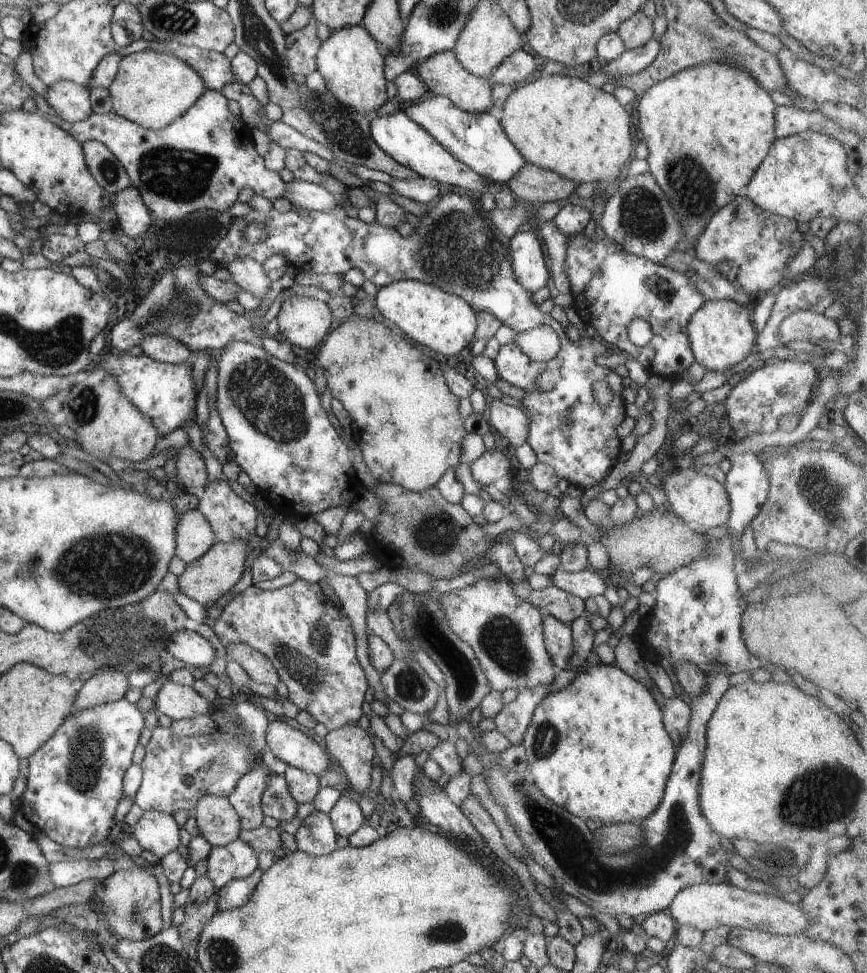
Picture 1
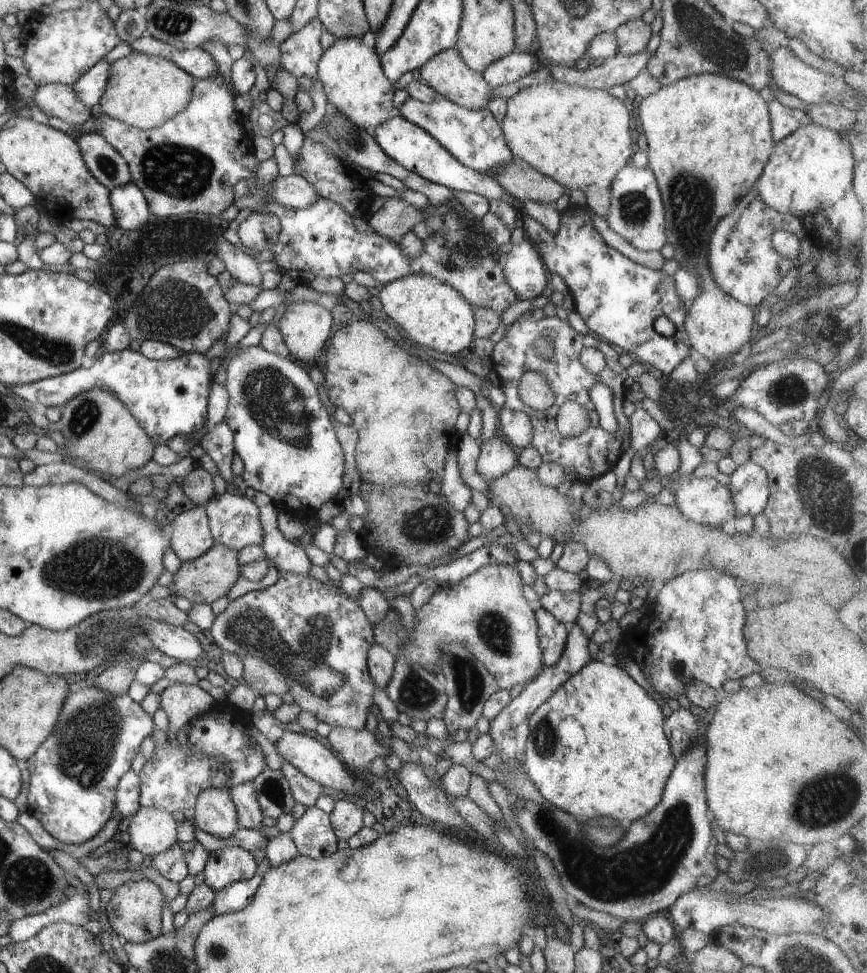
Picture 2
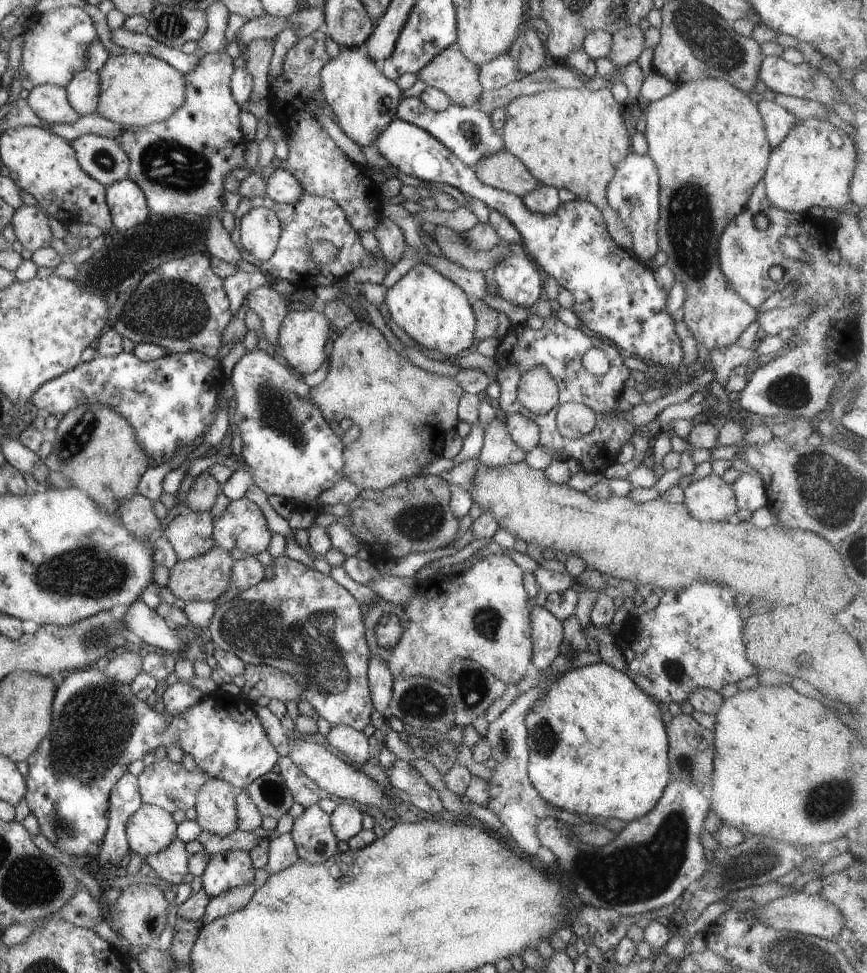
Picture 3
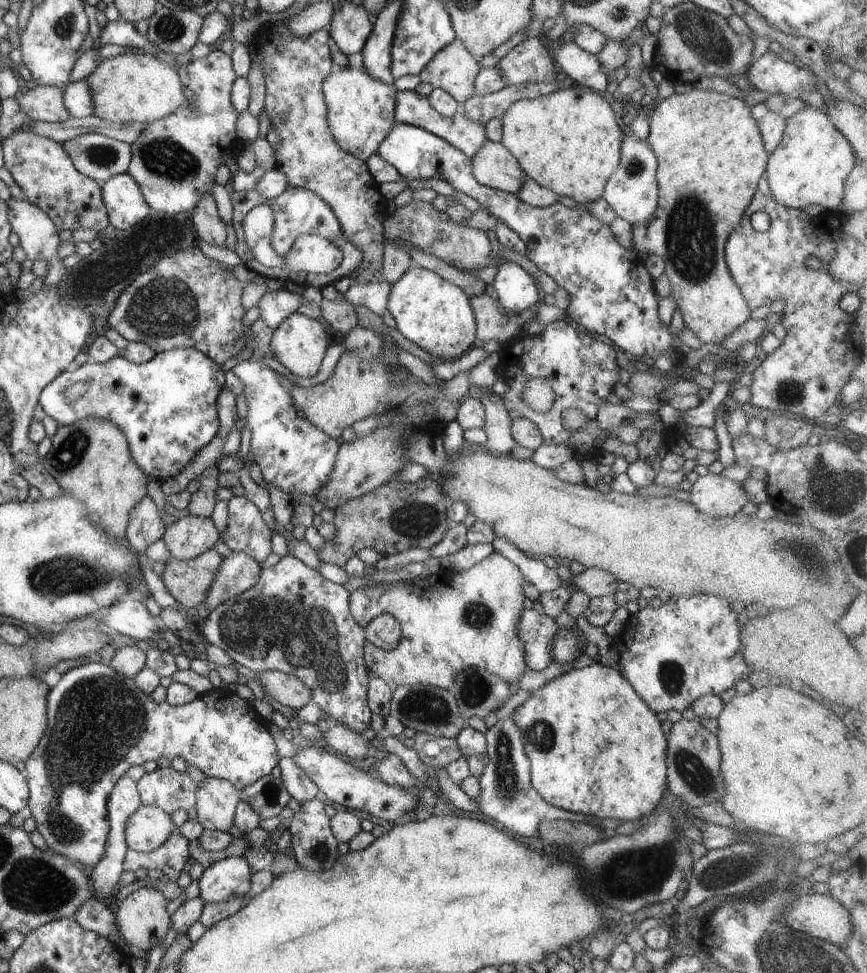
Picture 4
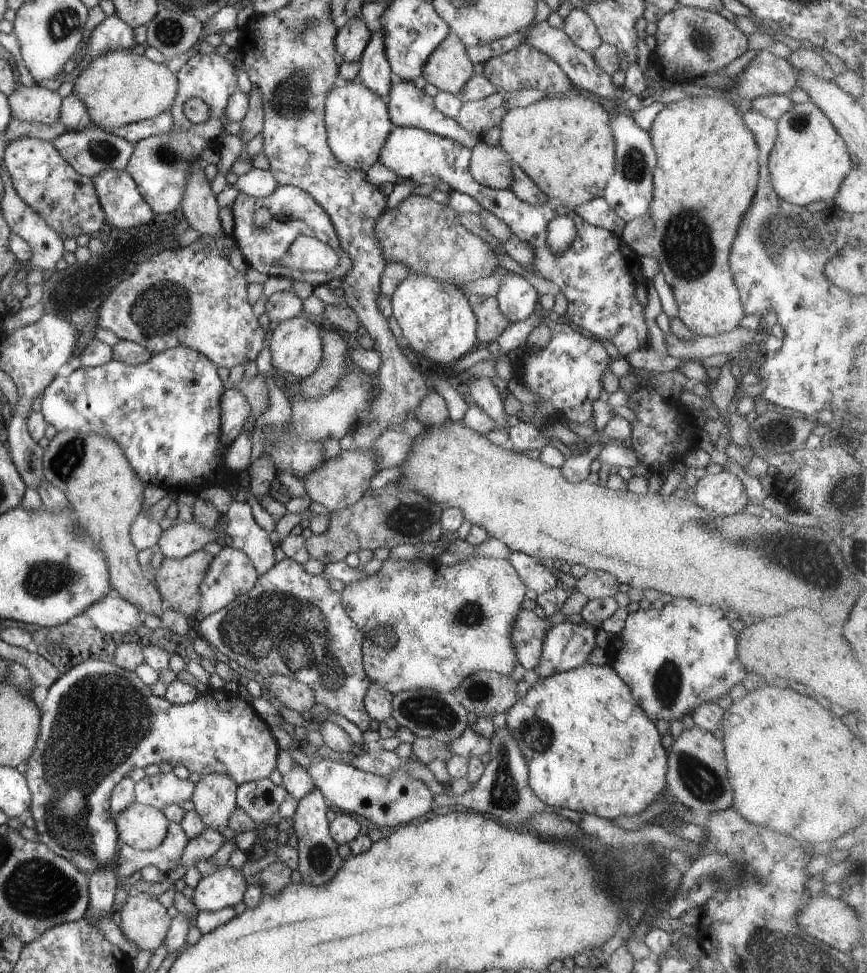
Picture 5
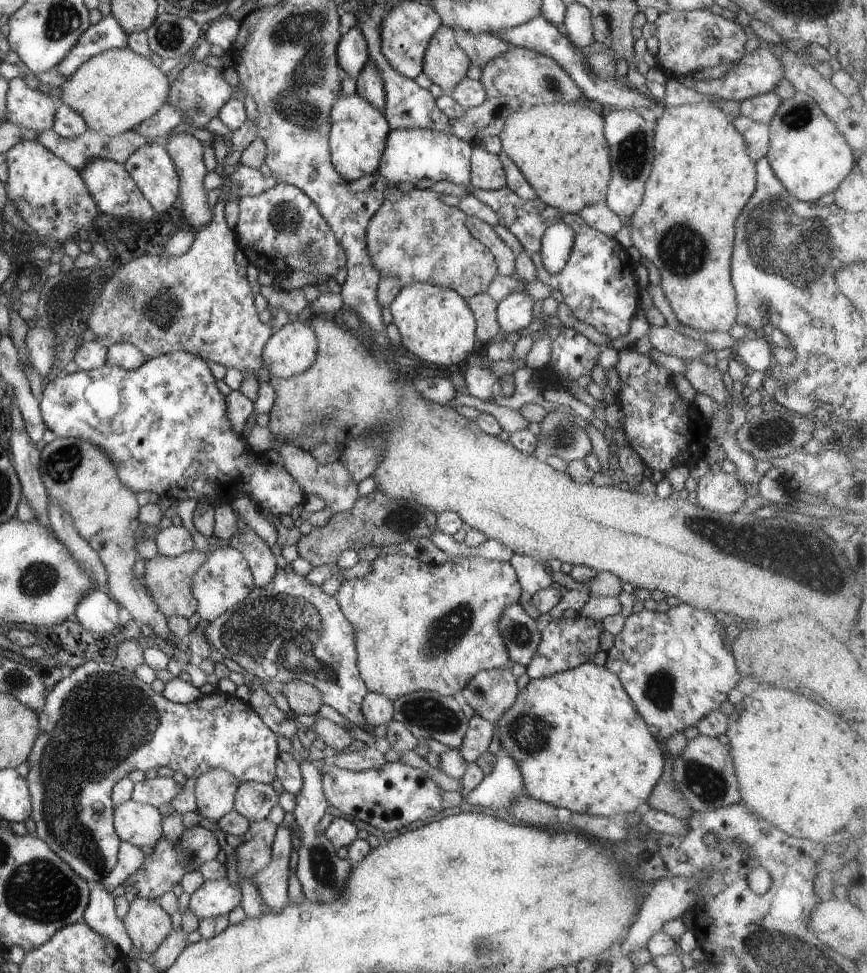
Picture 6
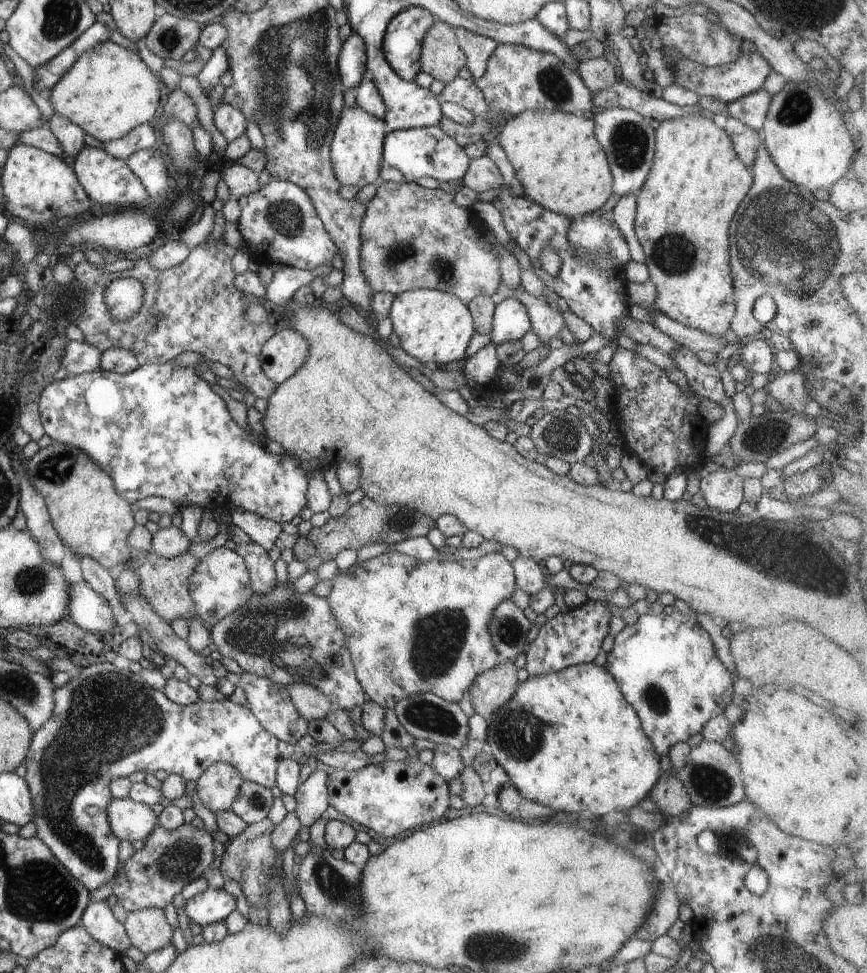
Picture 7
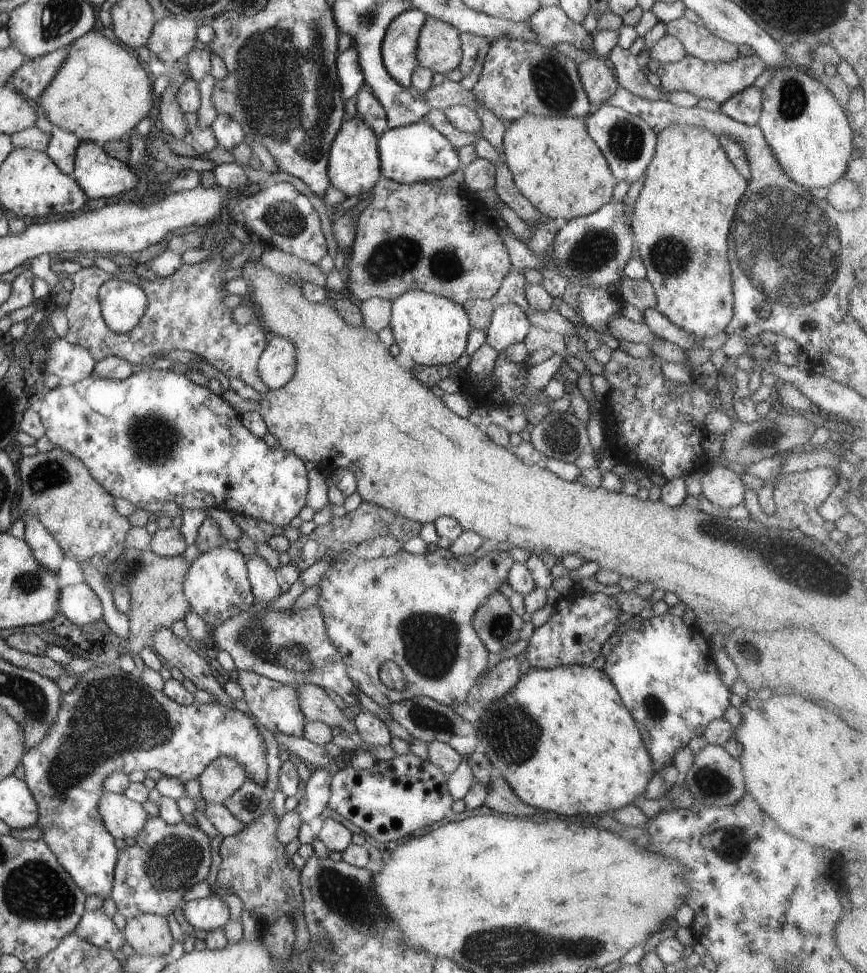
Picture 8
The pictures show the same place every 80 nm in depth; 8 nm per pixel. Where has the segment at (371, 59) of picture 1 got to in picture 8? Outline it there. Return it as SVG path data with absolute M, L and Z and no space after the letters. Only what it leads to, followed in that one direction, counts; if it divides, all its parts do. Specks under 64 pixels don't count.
M358 116L345 120L328 151L327 175L330 184L347 198L372 191L382 178L377 151L378 136Z

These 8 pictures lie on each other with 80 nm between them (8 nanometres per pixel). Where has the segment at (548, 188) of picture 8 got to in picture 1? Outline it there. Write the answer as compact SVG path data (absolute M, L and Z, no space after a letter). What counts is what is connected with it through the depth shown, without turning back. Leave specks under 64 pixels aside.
M541 73L538 80L525 82L521 88L515 86L499 112L498 119L506 136L525 158L526 163L555 172L578 184L600 183L600 188L594 190L592 199L598 198L635 156L635 150L632 149L634 142L630 134L631 117L626 108L612 93L591 86L584 79Z

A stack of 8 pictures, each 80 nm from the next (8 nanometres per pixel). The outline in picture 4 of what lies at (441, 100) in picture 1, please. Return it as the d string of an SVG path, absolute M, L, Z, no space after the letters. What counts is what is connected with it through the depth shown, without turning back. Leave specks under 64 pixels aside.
M414 89L398 91L396 93L394 120L396 123L412 125L446 139L451 145L462 150L470 158L485 143L485 140L488 139L485 127L481 123L475 123L466 118L463 103L459 104L457 111L452 116L446 117L441 115L430 104L426 95L417 93Z

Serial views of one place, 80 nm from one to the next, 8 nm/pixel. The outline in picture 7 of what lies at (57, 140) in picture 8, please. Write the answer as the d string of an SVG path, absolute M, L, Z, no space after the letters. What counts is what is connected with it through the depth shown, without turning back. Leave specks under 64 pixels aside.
M57 113L48 122L48 127L58 139L58 144L61 148L61 155L59 157L67 165L74 166L76 155L89 141L87 134L82 128Z

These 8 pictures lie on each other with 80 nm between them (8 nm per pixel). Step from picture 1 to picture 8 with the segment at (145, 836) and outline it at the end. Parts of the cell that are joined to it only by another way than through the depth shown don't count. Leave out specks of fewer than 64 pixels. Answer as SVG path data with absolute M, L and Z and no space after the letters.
M104 793L97 806L106 830L115 838L135 838L149 814L139 802L122 794Z

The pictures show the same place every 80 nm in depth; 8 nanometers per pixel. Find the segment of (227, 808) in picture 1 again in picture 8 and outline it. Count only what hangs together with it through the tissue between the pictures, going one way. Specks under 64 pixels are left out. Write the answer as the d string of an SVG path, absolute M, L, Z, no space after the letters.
M229 756L215 758L200 774L201 796L206 803L226 802L247 780L246 769Z

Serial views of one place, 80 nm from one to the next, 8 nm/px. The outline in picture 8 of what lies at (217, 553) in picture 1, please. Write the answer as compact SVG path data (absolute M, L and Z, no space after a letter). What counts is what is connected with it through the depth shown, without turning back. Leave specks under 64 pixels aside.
M126 547L113 562L117 580L124 580L130 588L129 637L124 644L134 658L150 645L153 634L160 629L169 629L173 622L183 620L191 610L185 597L183 584L191 562L182 557L161 557L150 550Z

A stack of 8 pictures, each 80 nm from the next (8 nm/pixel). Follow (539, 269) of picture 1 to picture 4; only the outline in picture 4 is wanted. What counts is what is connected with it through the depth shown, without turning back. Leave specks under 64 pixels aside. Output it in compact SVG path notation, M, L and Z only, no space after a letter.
M508 262L498 266L499 272L493 282L494 296L510 315L520 314L540 302L538 283L520 265Z

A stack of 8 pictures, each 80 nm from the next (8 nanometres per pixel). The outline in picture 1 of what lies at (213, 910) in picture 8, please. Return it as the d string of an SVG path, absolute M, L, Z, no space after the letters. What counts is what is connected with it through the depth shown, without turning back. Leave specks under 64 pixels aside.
M239 838L213 847L206 859L206 875L218 889L234 879L243 879L258 869L258 853Z

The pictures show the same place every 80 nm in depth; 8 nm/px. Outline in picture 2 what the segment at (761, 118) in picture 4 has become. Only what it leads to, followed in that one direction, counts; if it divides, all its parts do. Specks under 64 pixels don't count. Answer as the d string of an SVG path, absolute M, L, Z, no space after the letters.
M776 99L768 101L767 105L770 115L771 133L775 143L791 135L801 126L813 122L804 111L791 109L779 103Z

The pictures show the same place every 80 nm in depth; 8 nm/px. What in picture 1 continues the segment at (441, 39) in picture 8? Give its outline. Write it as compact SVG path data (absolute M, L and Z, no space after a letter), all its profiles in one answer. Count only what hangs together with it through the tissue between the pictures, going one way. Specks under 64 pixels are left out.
M453 50L442 51L424 59L413 71L425 84L429 94L449 98L458 108L480 114L492 111L492 87L488 78L470 74L457 59Z

